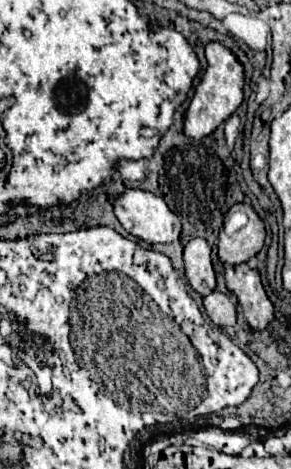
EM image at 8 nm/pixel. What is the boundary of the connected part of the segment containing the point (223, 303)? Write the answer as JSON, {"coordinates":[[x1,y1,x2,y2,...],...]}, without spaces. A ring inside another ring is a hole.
{"coordinates":[[213,290,211,294,203,296,203,306,207,310,207,316,213,324,221,328,235,326,235,304,229,300,229,296,221,294,219,290]]}

